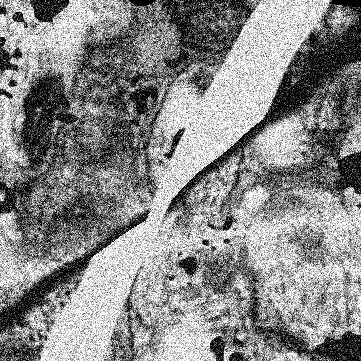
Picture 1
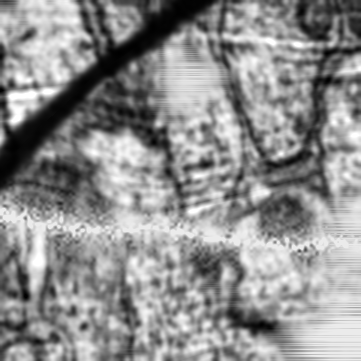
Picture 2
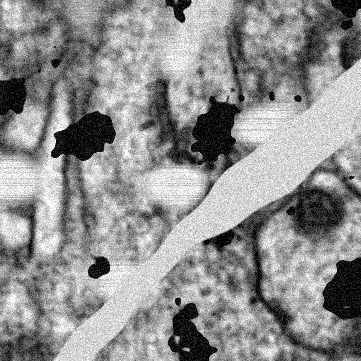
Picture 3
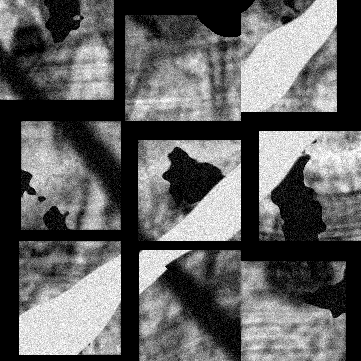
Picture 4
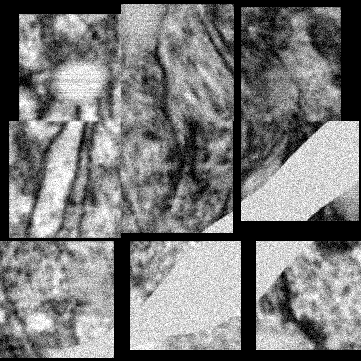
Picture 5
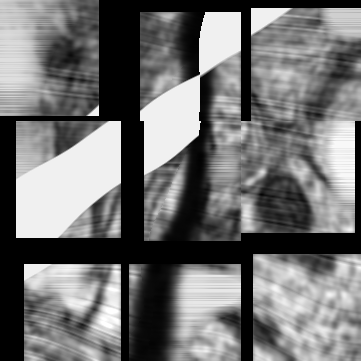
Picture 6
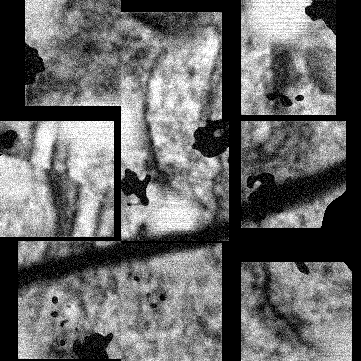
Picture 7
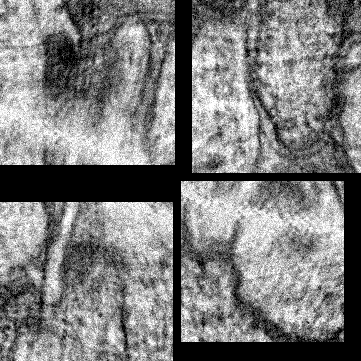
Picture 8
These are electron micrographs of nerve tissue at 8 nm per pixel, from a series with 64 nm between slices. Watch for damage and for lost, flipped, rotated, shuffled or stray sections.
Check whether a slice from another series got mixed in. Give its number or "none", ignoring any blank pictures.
none

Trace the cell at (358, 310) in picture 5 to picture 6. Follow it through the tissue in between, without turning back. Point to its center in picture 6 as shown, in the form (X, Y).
(337, 303)

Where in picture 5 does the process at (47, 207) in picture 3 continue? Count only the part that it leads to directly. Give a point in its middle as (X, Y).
(61, 159)

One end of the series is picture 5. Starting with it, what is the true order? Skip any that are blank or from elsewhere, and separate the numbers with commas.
5, 3, 7, 6, 4, 8, 2, 1

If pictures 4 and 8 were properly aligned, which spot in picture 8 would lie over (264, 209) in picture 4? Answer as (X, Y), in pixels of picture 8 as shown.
(237, 168)

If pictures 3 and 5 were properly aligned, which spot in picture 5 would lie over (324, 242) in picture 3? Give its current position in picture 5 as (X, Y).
(343, 266)

